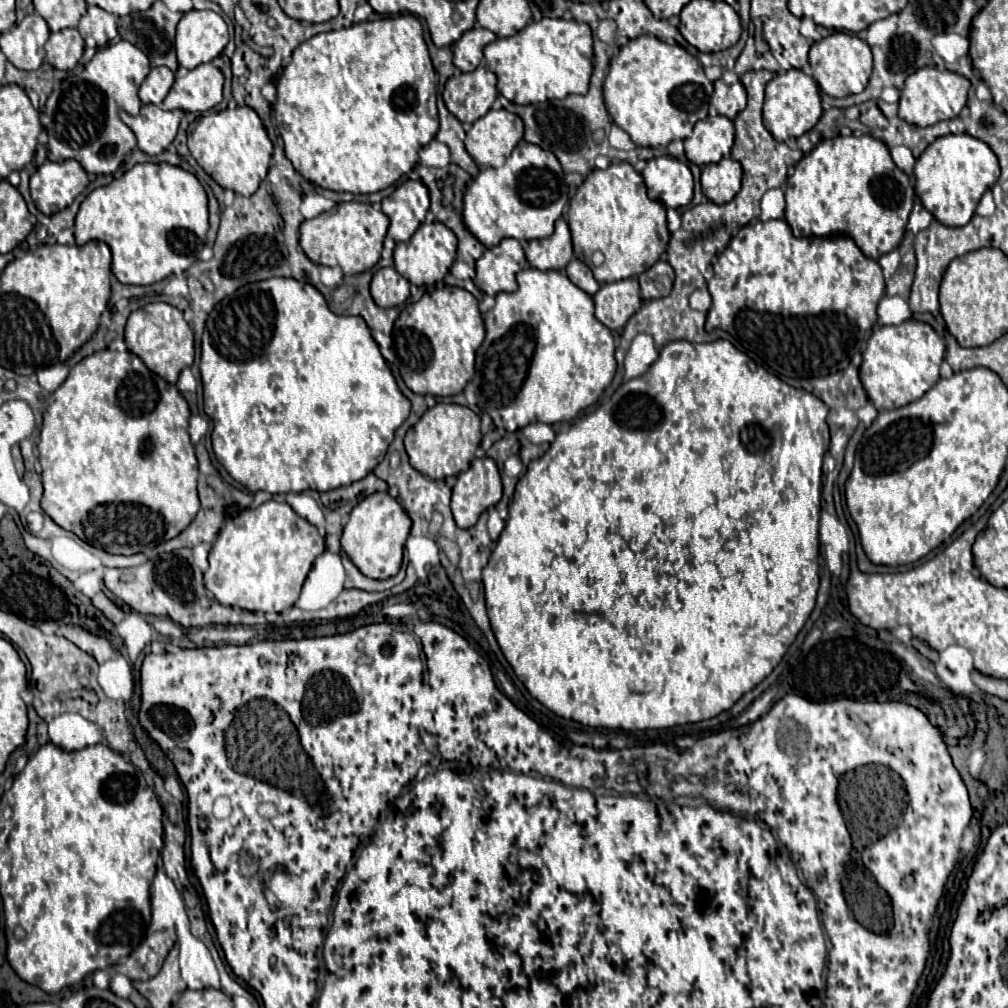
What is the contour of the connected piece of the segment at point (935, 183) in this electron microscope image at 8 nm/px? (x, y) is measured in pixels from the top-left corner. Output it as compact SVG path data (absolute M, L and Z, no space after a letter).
M963 133L935 139L916 160L913 175L915 194L921 203L947 227L963 227L975 213L981 195L993 187L999 177L997 155L987 143Z

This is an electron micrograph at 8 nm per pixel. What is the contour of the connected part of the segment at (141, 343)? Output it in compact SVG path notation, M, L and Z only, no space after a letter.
M149 303L133 311L125 325L125 343L127 349L167 383L177 383L181 369L191 367L195 349L193 349L193 331L183 319L183 313L169 303Z

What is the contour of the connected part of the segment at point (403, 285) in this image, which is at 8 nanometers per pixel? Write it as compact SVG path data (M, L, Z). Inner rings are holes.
M393 267L377 269L371 281L371 297L379 307L397 307L409 299L409 281Z

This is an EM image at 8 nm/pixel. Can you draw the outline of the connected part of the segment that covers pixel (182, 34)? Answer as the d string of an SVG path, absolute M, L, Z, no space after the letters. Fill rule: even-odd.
M189 11L183 15L183 19L177 25L177 37L175 37L175 49L177 49L177 61L179 66L185 69L195 69L201 63L213 61L227 45L229 33L227 23L221 19L221 15L213 11Z

